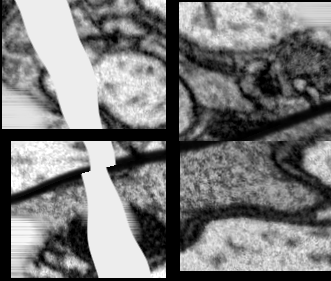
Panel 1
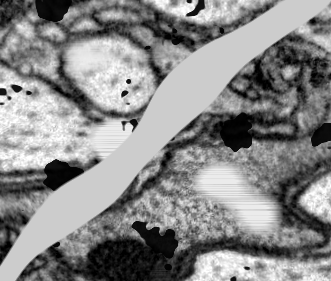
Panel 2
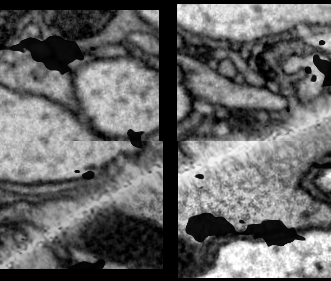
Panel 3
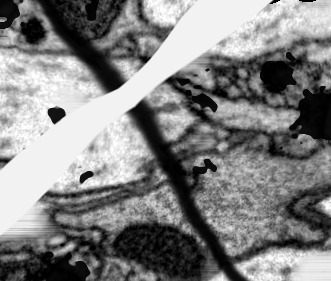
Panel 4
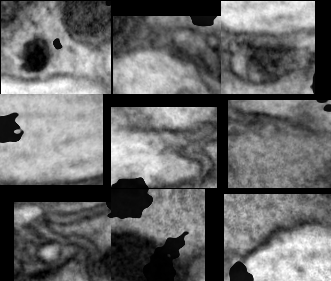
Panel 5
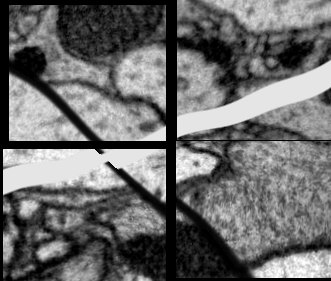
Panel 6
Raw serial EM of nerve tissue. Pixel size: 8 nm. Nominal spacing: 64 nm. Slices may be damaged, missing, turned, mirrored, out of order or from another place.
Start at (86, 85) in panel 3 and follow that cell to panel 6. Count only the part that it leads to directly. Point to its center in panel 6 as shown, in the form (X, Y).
(185, 80)

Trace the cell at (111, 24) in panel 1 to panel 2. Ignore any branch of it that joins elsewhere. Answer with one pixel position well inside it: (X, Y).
(115, 16)

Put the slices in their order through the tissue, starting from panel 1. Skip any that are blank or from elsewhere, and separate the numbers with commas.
1, 2, 3, 4, 5, 6

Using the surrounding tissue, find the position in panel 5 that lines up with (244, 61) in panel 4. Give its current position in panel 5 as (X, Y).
(229, 31)

